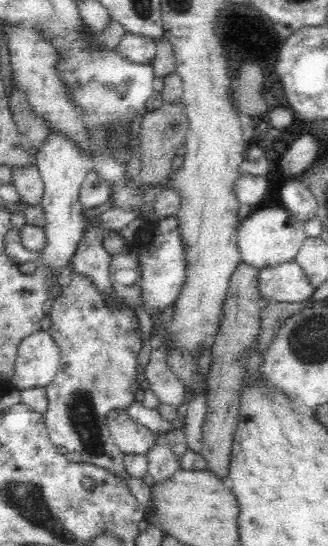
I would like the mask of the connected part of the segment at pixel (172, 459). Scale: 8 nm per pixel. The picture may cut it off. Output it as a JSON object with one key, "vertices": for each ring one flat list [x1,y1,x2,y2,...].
{"vertices":[[157,433,157,441,145,454,147,458,147,472,155,482,167,481,180,469,179,457,172,451,172,447,164,439,164,433]]}

